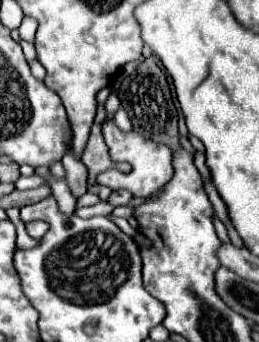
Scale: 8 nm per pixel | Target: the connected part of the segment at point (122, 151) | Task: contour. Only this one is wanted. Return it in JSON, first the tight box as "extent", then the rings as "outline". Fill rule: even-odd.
{"extent":[96,92,172,198],"outline":[[[111,92],[106,102],[106,120],[102,122],[102,134],[104,134],[104,142],[110,150],[110,158],[112,162],[128,162],[132,166],[132,170],[128,174],[116,170],[116,168],[110,168],[106,172],[100,172],[96,176],[96,182],[102,184],[102,186],[108,186],[110,190],[130,190],[134,196],[138,198],[148,198],[152,196],[156,190],[160,190],[168,178],[170,178],[170,172],[172,172],[172,150],[168,146],[162,146],[162,144],[156,144],[152,140],[146,140],[142,138],[140,134],[136,132],[122,132],[116,124],[114,124],[114,114],[120,107],[120,100],[116,92]]]}

